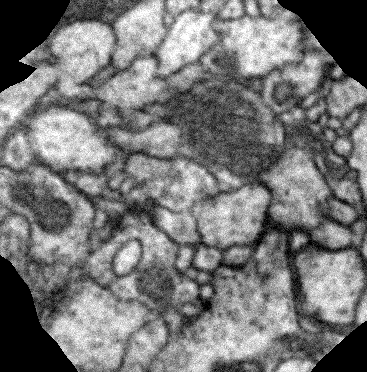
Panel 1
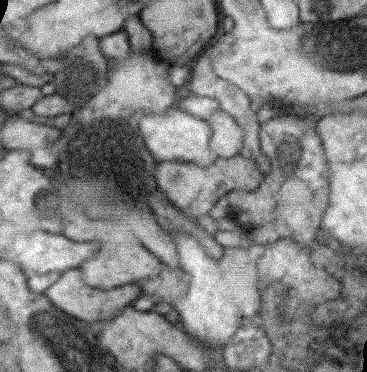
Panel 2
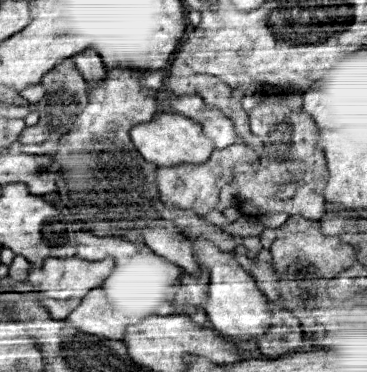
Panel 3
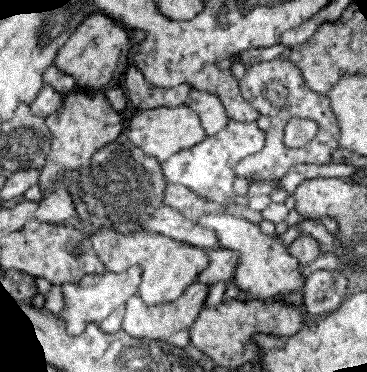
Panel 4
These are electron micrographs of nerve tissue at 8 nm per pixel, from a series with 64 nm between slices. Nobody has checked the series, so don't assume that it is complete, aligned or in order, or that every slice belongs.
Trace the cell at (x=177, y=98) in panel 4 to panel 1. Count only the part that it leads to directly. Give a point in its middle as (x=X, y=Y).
(x=234, y=255)

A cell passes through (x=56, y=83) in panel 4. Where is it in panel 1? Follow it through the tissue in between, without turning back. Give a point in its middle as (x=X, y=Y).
(x=330, y=235)

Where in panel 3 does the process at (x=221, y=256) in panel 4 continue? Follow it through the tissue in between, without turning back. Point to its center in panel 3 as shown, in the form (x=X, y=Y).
(x=191, y=291)

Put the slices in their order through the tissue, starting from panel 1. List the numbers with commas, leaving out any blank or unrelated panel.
1, 3, 2, 4

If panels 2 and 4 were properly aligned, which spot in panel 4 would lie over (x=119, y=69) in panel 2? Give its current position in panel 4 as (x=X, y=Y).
(x=60, y=122)

